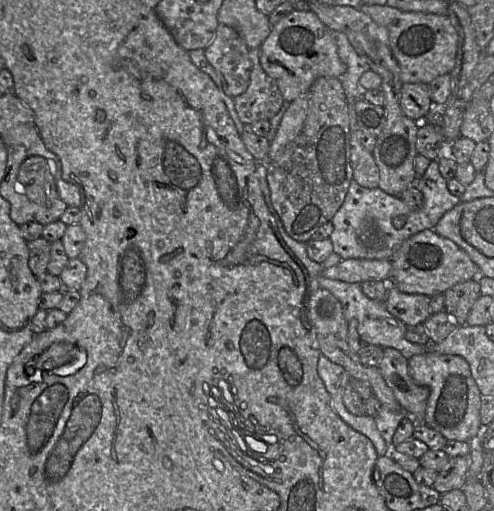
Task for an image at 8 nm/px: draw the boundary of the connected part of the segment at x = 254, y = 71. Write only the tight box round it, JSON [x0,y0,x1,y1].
[233,48,284,125]

